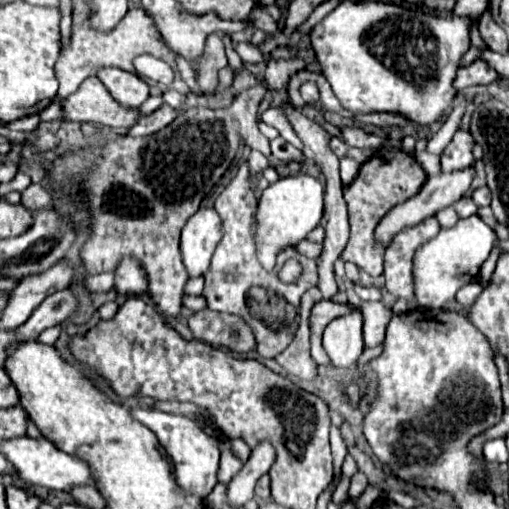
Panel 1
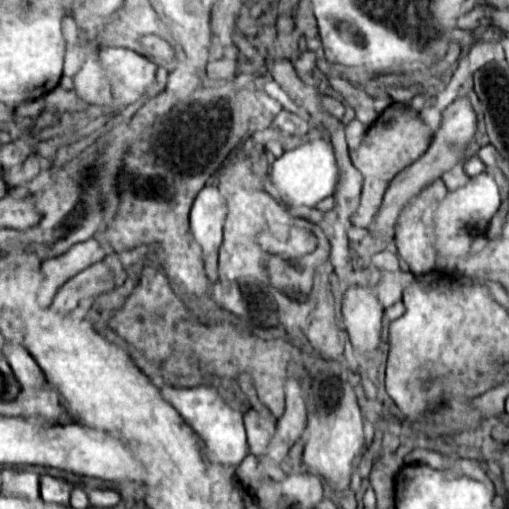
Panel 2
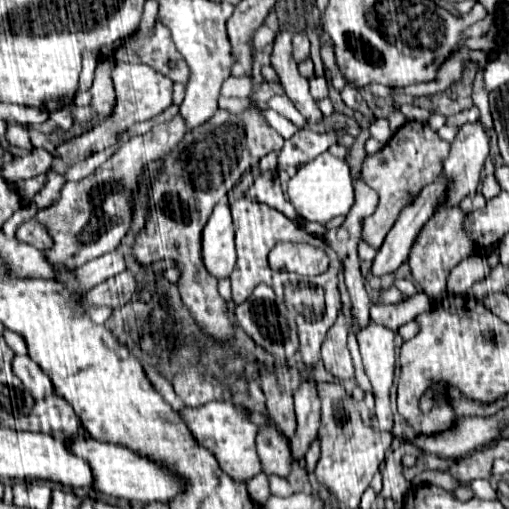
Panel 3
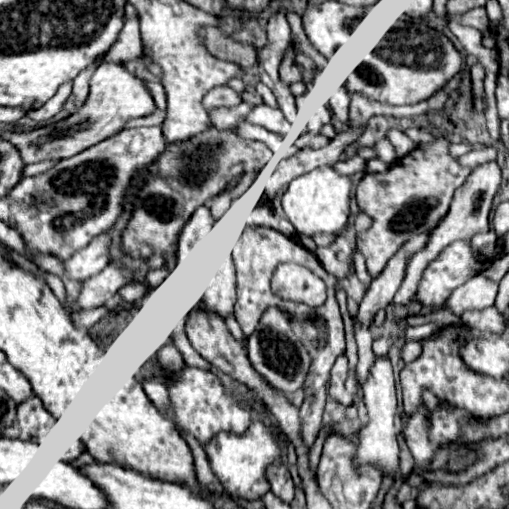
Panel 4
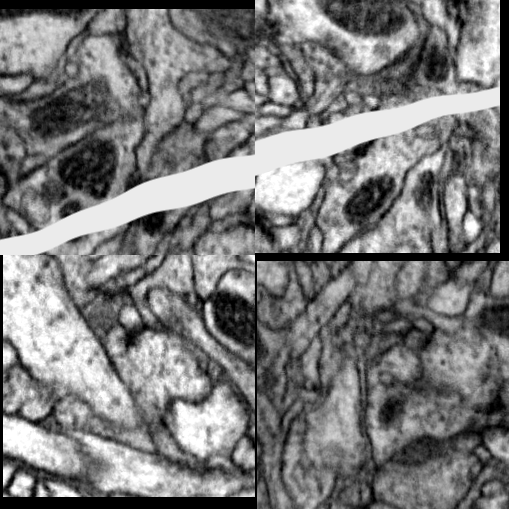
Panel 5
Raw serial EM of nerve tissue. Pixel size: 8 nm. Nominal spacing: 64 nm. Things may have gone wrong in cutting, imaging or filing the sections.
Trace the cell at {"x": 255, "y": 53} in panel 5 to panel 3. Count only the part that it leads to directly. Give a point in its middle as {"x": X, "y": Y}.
{"x": 301, "y": 43}

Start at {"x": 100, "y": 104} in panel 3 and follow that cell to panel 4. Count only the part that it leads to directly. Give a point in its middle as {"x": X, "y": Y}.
{"x": 81, "y": 89}

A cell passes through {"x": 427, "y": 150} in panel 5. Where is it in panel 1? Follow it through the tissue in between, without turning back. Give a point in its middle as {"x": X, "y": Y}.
{"x": 391, "y": 176}

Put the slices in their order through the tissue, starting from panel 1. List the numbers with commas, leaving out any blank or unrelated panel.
1, 2, 3, 4, 5

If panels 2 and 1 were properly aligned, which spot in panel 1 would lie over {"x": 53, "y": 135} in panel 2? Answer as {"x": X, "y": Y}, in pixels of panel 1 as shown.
{"x": 46, "y": 149}

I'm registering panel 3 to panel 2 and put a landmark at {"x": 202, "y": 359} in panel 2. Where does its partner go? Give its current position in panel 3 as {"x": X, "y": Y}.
{"x": 214, "y": 377}

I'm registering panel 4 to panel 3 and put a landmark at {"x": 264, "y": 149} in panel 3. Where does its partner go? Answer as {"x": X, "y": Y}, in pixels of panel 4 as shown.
{"x": 253, "y": 158}

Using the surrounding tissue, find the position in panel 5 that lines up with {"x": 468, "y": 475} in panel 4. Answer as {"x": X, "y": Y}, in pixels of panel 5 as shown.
{"x": 423, "y": 467}

